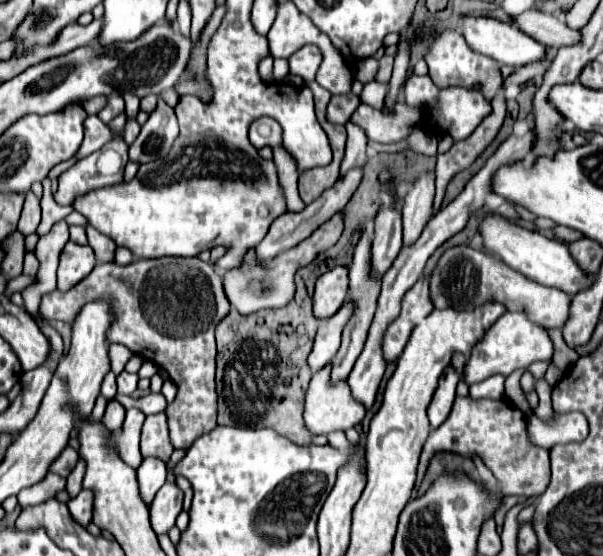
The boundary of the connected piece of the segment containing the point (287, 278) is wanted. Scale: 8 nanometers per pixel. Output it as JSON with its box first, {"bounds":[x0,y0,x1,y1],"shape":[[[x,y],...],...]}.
{"bounds":[224,210,344,316],"shape":[[[344,210],[336,212],[326,224],[318,226],[310,238],[302,240],[294,248],[288,248],[286,252],[280,252],[280,256],[276,256],[276,258],[260,262],[256,258],[254,248],[248,248],[242,264],[224,274],[224,292],[230,300],[230,304],[242,316],[254,314],[254,312],[264,310],[264,308],[282,308],[282,306],[286,306],[294,298],[294,288],[296,288],[294,274],[296,274],[296,270],[302,268],[302,266],[308,266],[320,252],[326,252],[328,248],[332,248],[340,240],[342,232],[344,232]]]}

